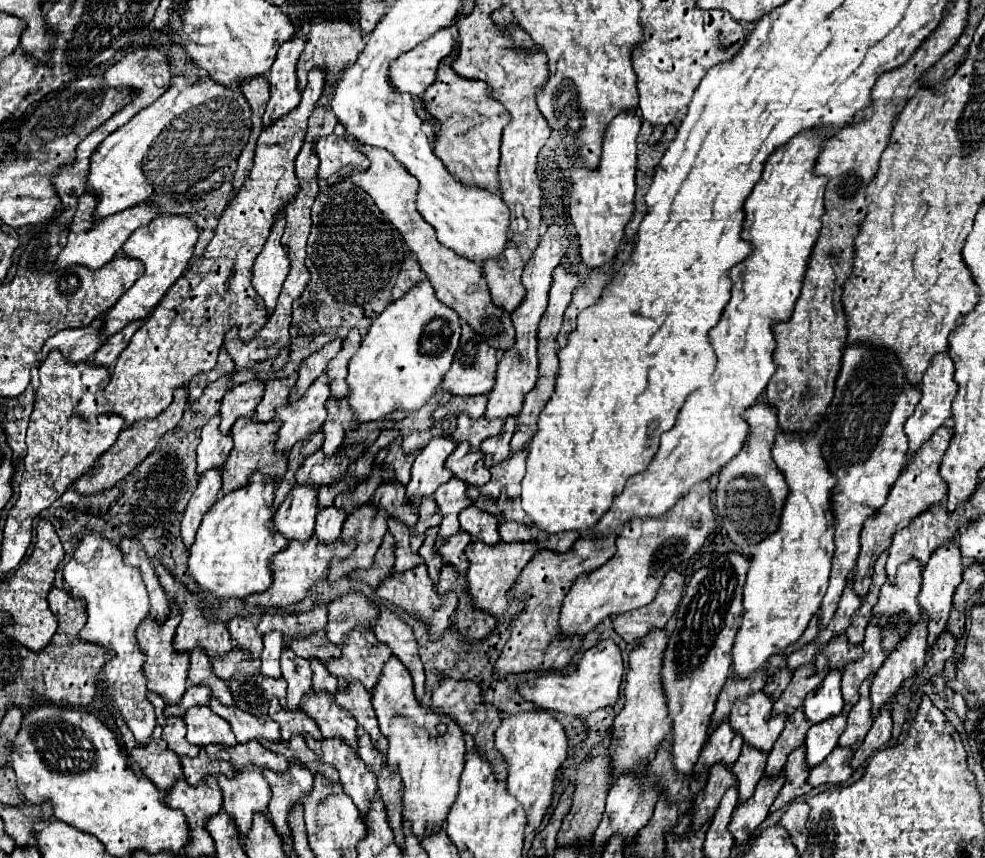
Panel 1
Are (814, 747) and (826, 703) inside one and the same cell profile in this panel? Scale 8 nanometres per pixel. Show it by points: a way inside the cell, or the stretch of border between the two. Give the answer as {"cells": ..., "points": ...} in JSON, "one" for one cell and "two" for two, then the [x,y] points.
{"cells":"two","points":[[812,724],[816,725],[817,723],[826,722],[830,718],[838,718],[845,710],[845,703]]}

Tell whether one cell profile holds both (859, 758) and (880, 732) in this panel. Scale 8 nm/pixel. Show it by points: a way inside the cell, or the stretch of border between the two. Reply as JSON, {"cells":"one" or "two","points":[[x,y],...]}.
{"cells":"one","points":[[872,743]]}

